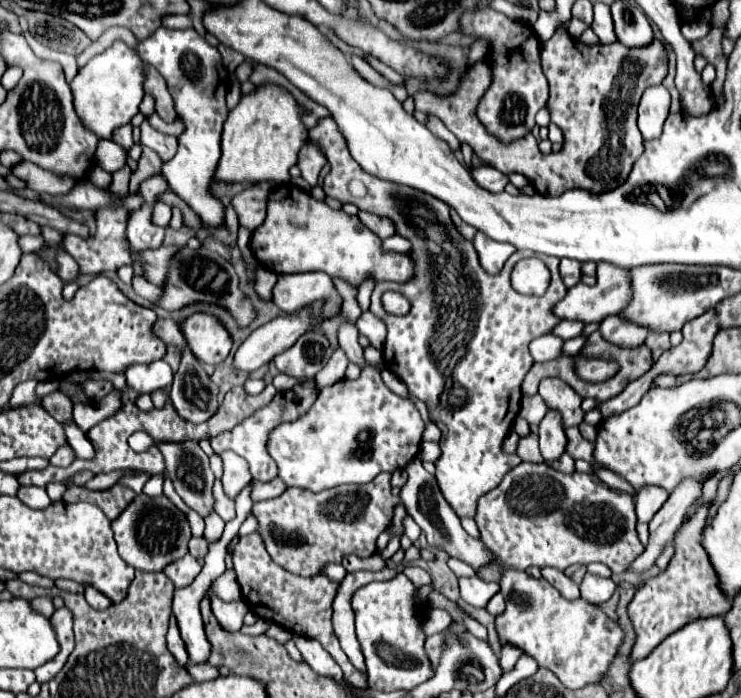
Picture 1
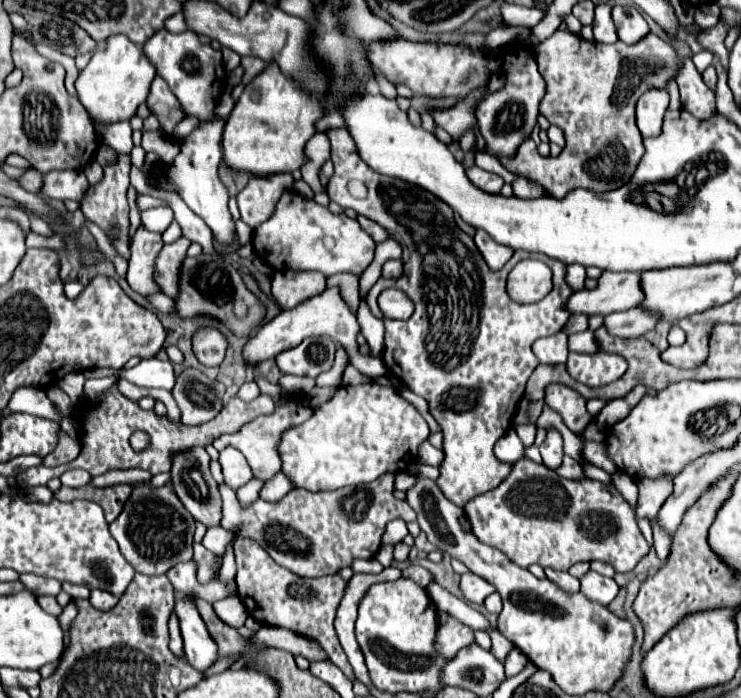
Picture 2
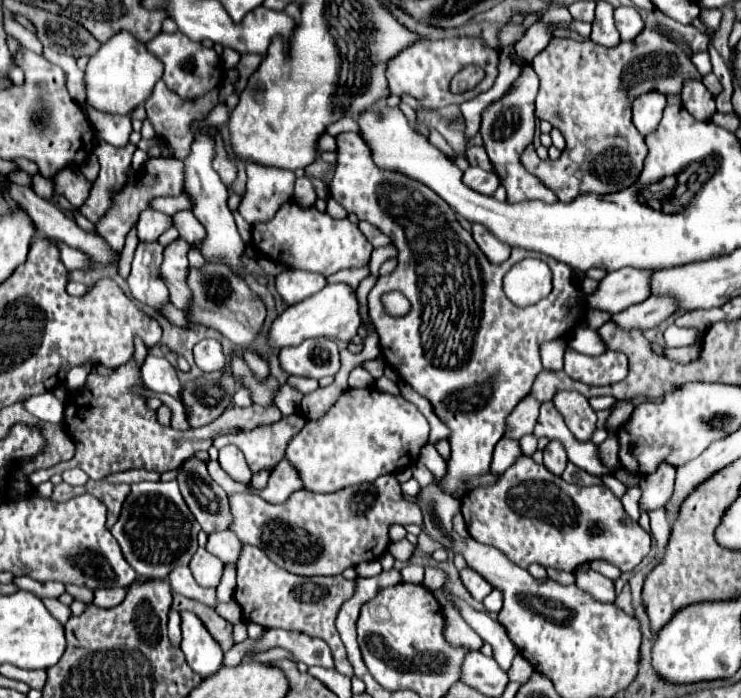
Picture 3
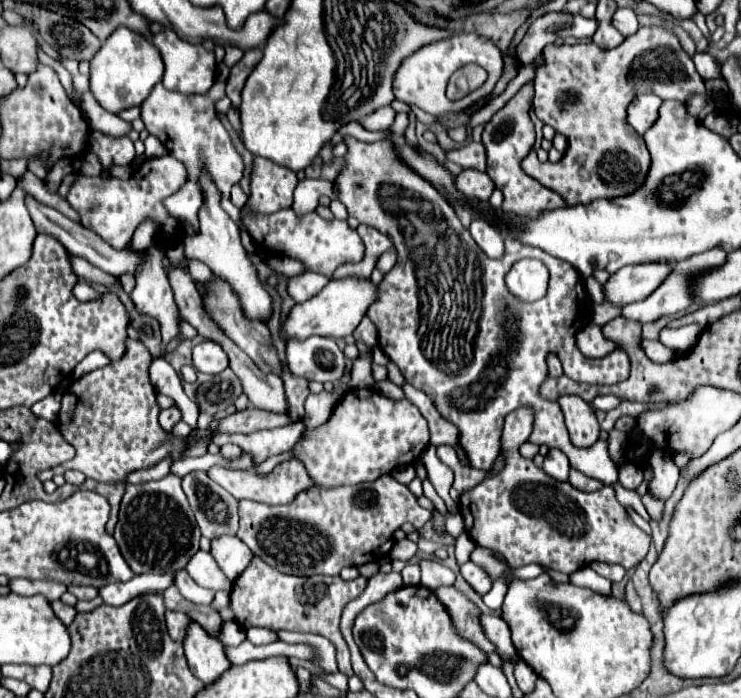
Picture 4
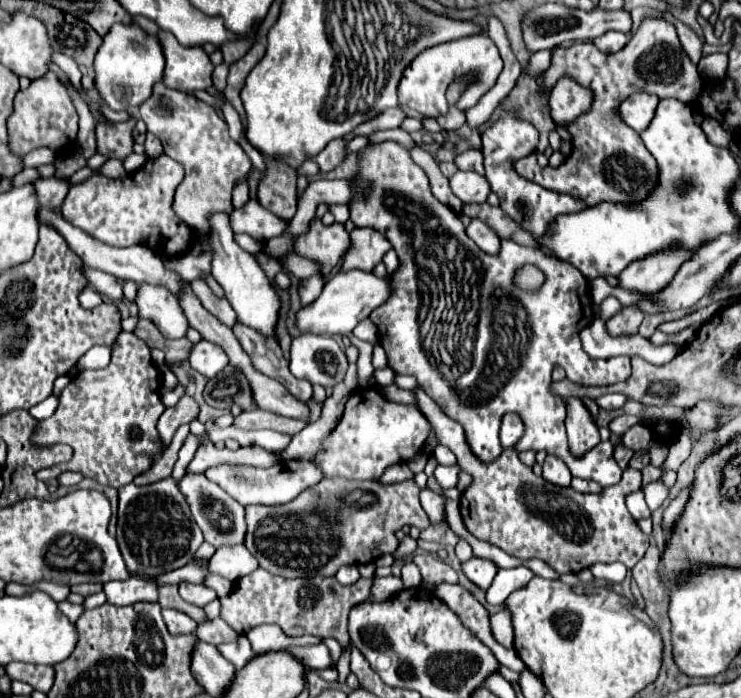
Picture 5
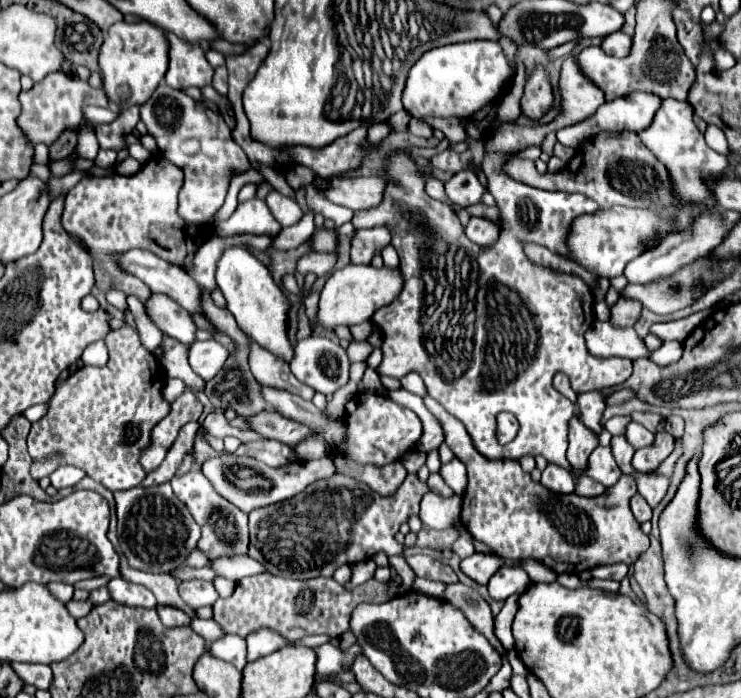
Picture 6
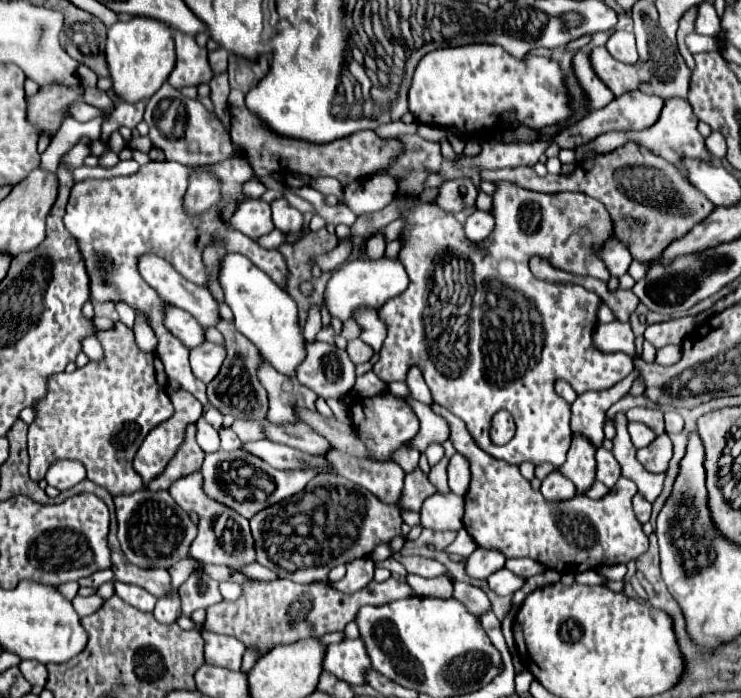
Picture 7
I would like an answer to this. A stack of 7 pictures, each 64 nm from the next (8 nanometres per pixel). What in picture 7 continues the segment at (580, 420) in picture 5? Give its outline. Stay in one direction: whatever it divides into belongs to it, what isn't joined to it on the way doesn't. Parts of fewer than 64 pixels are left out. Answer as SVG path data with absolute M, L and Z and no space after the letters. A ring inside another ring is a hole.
M574 436L568 450L568 460L558 468L564 476L568 476L568 480L572 480L578 496L584 496L596 480L594 450L596 448L588 440L584 440L582 436Z

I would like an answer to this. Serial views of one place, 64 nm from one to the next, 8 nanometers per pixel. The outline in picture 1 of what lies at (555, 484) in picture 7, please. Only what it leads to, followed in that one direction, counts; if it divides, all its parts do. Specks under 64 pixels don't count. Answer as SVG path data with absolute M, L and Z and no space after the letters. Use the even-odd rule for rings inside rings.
M550 410L544 420L540 422L540 452L544 462L554 462L558 460L566 450L566 436L562 428L560 416Z

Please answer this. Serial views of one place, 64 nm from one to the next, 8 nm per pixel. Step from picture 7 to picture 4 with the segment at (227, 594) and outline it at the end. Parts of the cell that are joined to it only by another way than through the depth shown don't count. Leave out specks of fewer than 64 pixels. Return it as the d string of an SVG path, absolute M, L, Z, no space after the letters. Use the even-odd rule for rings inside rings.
M198 550L192 556L192 560L188 562L186 570L204 588L212 588L212 590L228 590L228 588L232 588L232 582L222 574L222 570L218 568L218 564L214 562L210 552Z

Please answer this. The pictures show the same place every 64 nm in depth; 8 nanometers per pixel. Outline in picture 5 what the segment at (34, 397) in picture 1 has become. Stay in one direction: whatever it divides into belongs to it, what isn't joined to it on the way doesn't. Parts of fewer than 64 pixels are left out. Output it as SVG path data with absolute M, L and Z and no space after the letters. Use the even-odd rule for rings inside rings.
M50 396L48 400L32 406L28 412L30 412L30 416L32 416L34 420L44 420L44 418L48 418L50 414L54 414L54 410L56 410L56 396Z

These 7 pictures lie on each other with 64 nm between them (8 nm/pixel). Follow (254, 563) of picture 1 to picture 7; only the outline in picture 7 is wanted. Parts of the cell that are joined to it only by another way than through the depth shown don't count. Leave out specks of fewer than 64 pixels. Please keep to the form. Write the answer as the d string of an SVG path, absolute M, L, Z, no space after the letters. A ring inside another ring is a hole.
M390 578L386 582L370 582L366 588L344 594L326 584L296 584L292 580L274 580L274 582L258 582L244 584L244 594L236 602L220 602L206 610L206 618L202 628L226 634L240 640L246 648L258 648L260 656L264 656L276 644L290 644L308 636L324 636L328 632L344 630L348 622L356 618L356 612L362 606L382 606L398 598L414 596L412 588L406 582L398 582ZM300 630L302 632L300 638Z

